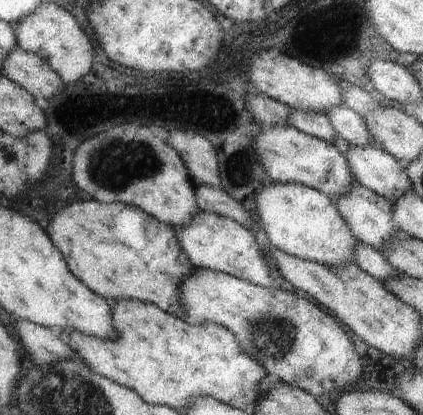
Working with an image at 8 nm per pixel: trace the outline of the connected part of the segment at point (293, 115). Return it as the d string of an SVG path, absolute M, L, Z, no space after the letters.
M290 108L285 123L295 130L301 131L310 137L321 139L330 143L335 131L330 127L329 121L320 113Z

